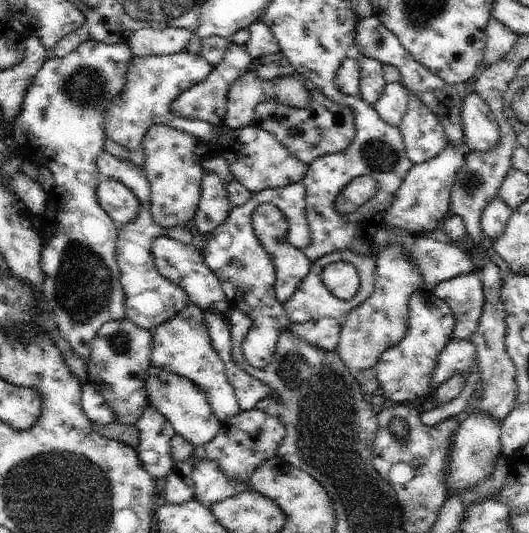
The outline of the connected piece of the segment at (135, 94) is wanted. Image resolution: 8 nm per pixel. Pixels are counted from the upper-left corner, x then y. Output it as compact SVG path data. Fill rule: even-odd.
M185 51L168 56L133 57L123 96L113 102L111 110L105 114L105 134L109 139L127 148L130 152L129 160L142 169L145 166L145 148L143 148L145 132L149 132L149 128L155 124L165 124L165 126L181 130L185 134L191 134L197 140L205 140L211 144L215 136L217 138L221 136L221 132L217 132L215 126L199 120L185 120L171 112L173 100L177 96L181 96L181 92L203 82L211 70L213 70L213 66L207 60Z

